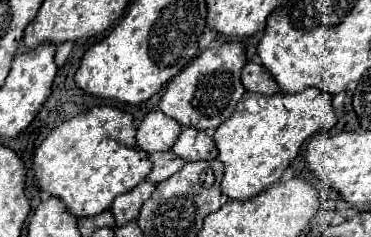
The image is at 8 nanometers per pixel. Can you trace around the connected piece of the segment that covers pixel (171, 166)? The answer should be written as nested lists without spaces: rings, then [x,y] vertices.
[[[172,150],[168,152],[154,152],[148,156],[148,160],[152,162],[152,172],[148,174],[146,180],[158,184],[162,180],[166,180],[170,174],[178,172],[178,168],[182,166],[184,160],[178,160],[178,156],[172,154]]]

